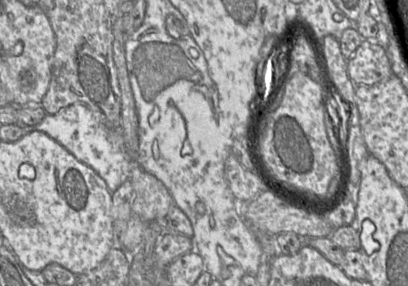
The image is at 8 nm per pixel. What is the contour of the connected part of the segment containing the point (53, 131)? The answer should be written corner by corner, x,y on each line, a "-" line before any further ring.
75,103
56,114
46,114
39,124
22,128
24,134
40,131
54,139
79,162
93,169
105,181
111,194
130,180
131,166
125,151
122,127
118,131
111,131
84,104

